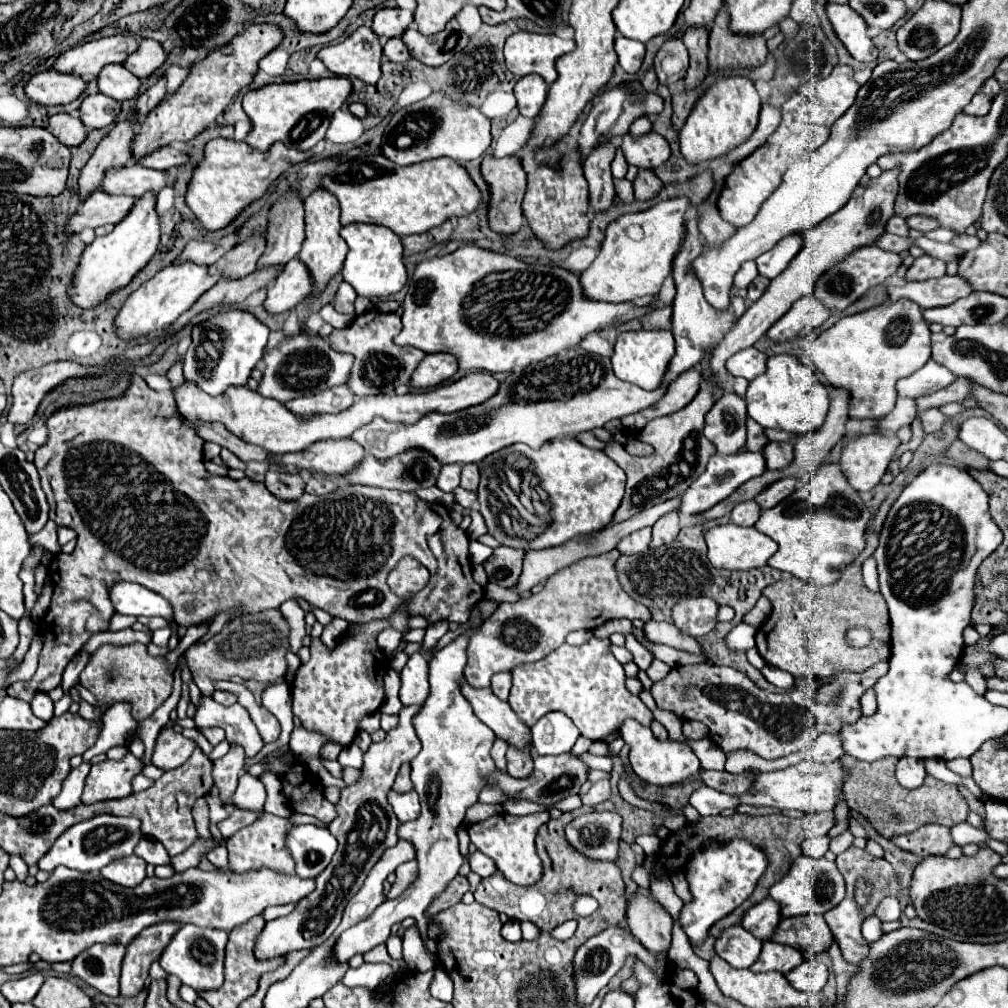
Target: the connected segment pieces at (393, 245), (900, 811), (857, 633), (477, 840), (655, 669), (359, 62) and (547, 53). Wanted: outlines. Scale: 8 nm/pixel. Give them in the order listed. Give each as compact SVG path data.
M353 222L341 228L341 236L349 244L349 254L343 264L343 278L359 296L389 296L399 292L407 284L407 268L403 264L403 244L397 234L383 226Z
M841 756L841 766L847 770L847 780L843 782L843 792L847 794L847 804L851 810L857 810L865 816L865 820L883 836L893 838L899 834L911 834L923 824L943 824L943 826L955 826L959 822L967 820L969 806L965 798L959 794L955 784L945 784L941 780L935 780L933 776L927 776L923 786L917 790L905 790L897 778L895 778L895 758L885 758L873 764L861 762L853 756Z
M865 626L849 628L845 634L845 642L849 642L849 646L853 646L853 648L869 646L869 628L865 628Z
M501 812L487 820L467 826L467 832L471 836L471 842L477 846L477 850L489 856L497 864L497 870L501 870L507 880L519 886L529 886L529 884L535 884L537 878L541 878L543 874L541 860L535 852L535 836L537 836L537 830L545 822L549 822L549 818L551 818L549 812L535 812L527 816L513 816L513 814Z
M653 658L653 662L651 662L651 666L647 668L647 674L649 674L649 678L651 678L653 682L657 682L657 680L661 680L661 678L665 678L669 670L671 670L671 668L669 668L669 666L665 664L665 662L661 662L661 660L657 660L657 658Z
M359 26L339 44L319 50L317 58L337 76L355 76L363 82L377 82L381 76L381 44L369 26Z
M517 32L505 42L505 64L507 70L523 78L527 74L539 74L547 84L557 80L555 60L575 48L573 40L563 40L555 34L537 32Z

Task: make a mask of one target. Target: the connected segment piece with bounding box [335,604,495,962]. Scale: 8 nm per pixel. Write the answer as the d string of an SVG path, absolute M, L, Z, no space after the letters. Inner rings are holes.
M473 604L469 608L469 622L465 624L467 630L431 658L431 694L421 706L419 714L415 714L413 718L415 732L421 740L421 752L411 760L411 780L421 800L421 814L417 820L401 824L397 836L413 844L417 852L419 876L399 898L385 900L369 918L339 936L335 944L335 958L339 962L349 960L357 952L365 954L367 950L385 942L389 938L391 926L403 922L405 918L415 918L423 942L428 939L429 919L425 918L425 910L441 892L445 892L445 888L461 868L463 858L457 846L457 828L463 822L465 810L477 802L477 796L485 786L483 776L495 770L495 764L489 756L495 734L473 714L473 706L469 706L469 700L461 694L461 680L467 662L467 644L469 638L481 628L481 624L471 626L471 620L483 622L479 604Z

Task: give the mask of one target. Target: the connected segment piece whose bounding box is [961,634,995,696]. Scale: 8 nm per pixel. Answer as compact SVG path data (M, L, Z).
M993 634L981 636L977 644L965 646L961 656L961 666L965 668L965 682L969 682L969 686L981 696L987 691L987 682L981 672L981 666L995 658L995 654L989 650L991 642L993 642Z

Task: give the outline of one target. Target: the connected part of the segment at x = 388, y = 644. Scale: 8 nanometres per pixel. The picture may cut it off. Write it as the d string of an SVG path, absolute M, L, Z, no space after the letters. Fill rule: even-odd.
M387 628L387 630L383 630L383 632L379 634L377 642L379 642L379 646L381 646L387 654L393 654L393 652L401 646L401 638L403 638L403 634L401 634L399 630Z

